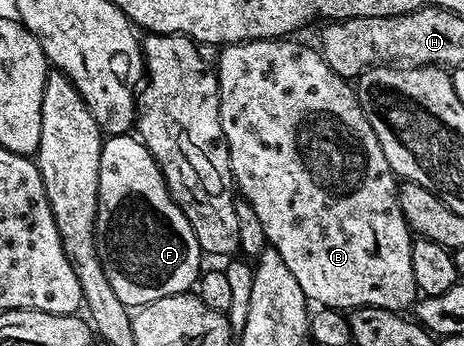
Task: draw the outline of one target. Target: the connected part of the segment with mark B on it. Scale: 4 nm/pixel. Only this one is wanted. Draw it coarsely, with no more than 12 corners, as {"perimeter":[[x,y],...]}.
{"perimeter":[[291,38],[214,63],[237,192],[313,304],[417,302],[398,176]]}

